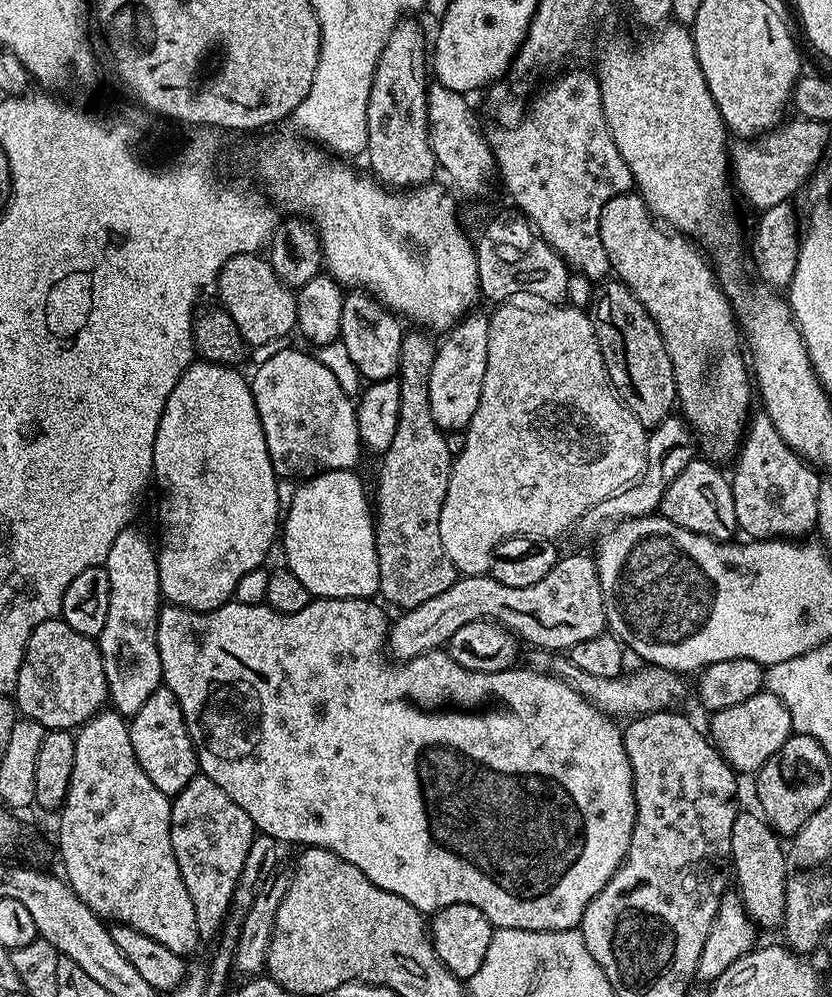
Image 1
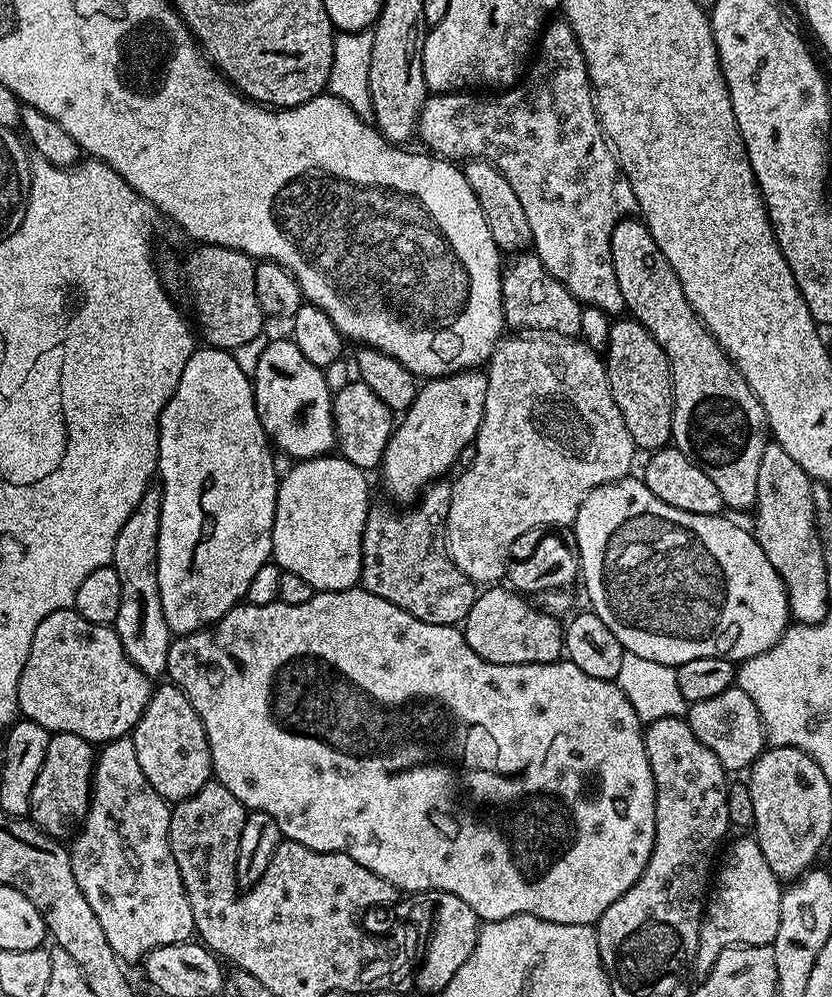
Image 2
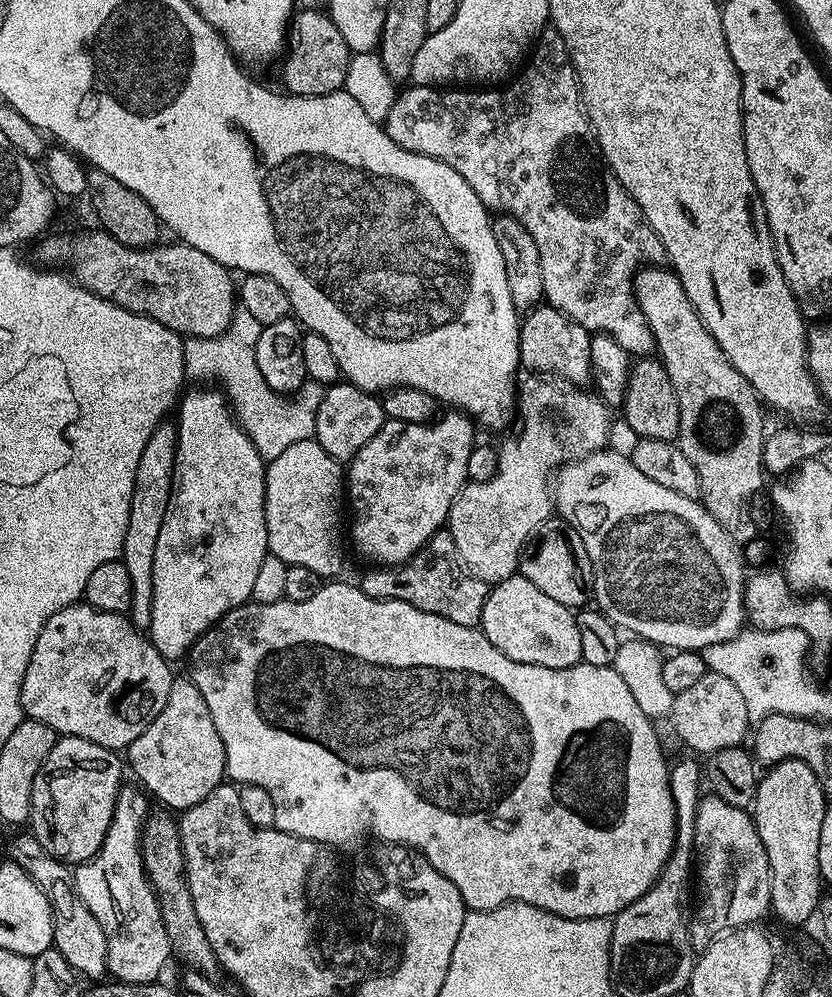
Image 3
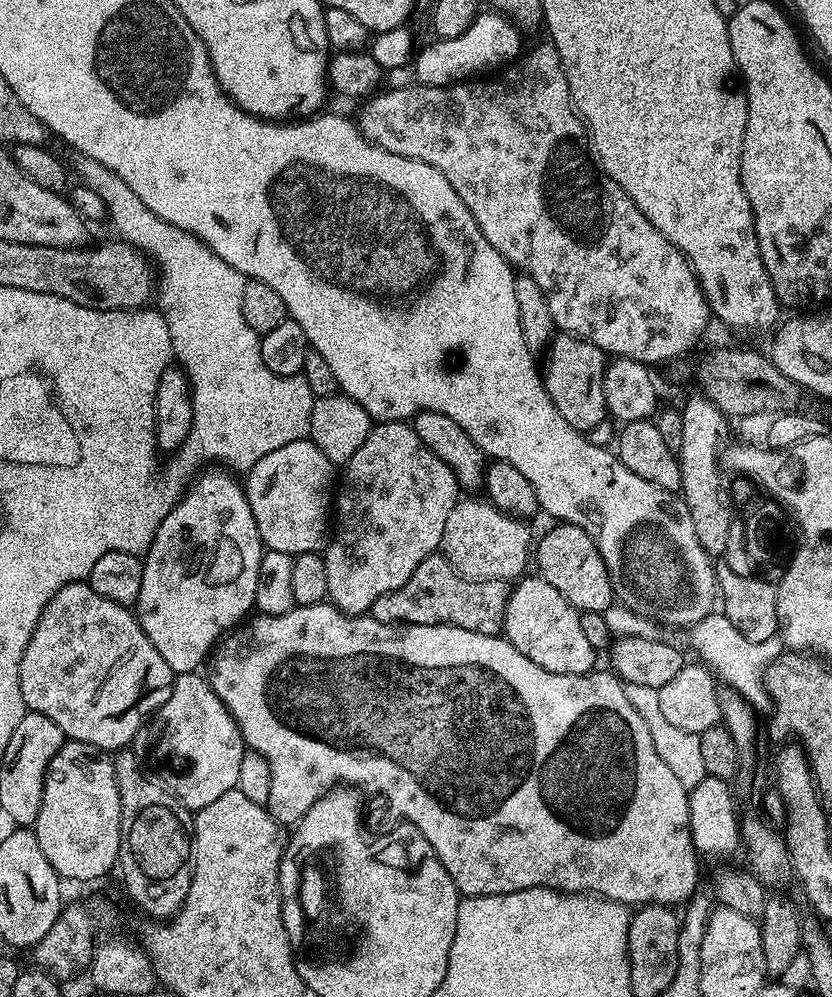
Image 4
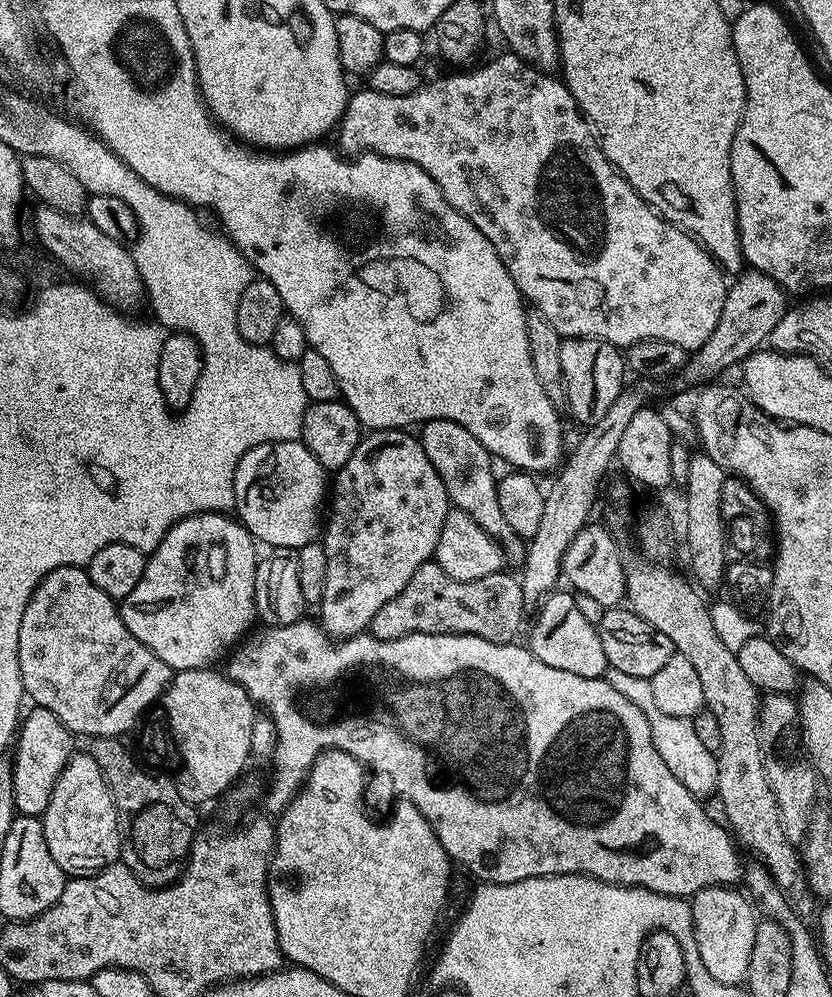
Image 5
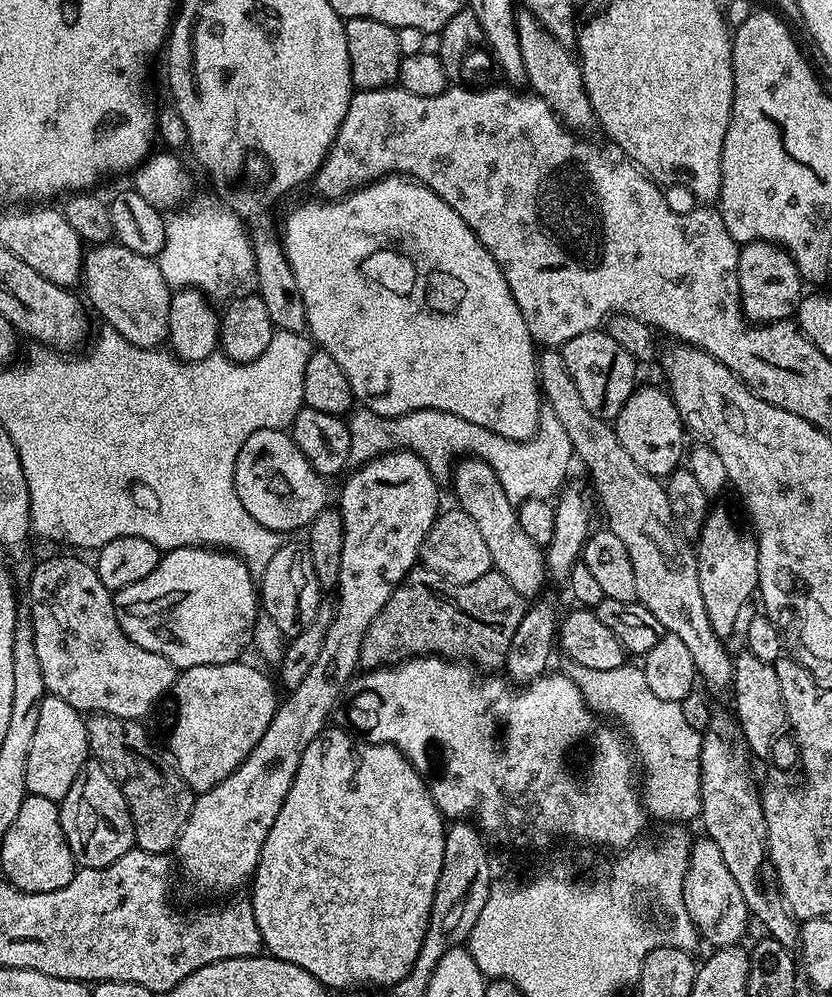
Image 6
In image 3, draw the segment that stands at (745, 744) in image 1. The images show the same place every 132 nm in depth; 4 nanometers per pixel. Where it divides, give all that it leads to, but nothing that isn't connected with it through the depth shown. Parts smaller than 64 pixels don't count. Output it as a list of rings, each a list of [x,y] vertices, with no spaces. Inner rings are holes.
[[[707,672],[703,678],[695,686],[690,686],[687,690],[675,693],[675,700],[672,704],[670,713],[670,721],[676,727],[676,736],[688,748],[693,748],[696,752],[704,752],[703,754],[711,754],[718,750],[726,750],[727,748],[738,748],[745,743],[744,739],[749,739],[750,721],[748,719],[748,711],[746,710],[746,702],[742,699],[742,693],[738,690],[738,686],[734,686],[734,682],[730,682],[730,678],[722,678],[722,674],[717,672]]]

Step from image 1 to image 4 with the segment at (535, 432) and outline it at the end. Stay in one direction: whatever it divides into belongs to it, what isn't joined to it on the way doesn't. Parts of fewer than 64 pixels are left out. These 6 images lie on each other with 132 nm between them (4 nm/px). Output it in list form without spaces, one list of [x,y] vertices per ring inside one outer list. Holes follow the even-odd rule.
[[[461,498],[446,514],[446,530],[442,534],[440,548],[442,555],[454,566],[454,570],[460,576],[468,580],[507,580],[516,582],[525,575],[524,567],[530,564],[530,553],[534,548],[534,535],[527,528],[523,519],[508,515],[502,509],[498,509],[487,499],[467,500]]]

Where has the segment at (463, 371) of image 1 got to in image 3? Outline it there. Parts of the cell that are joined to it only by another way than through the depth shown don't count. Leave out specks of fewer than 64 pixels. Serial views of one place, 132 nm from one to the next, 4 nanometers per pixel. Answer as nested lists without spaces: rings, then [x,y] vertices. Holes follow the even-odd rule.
[[[459,410],[445,411],[445,416],[427,424],[385,419],[384,424],[346,464],[346,500],[352,511],[352,544],[376,566],[404,564],[434,533],[447,525],[454,498],[469,483],[467,463],[474,447],[472,417]]]

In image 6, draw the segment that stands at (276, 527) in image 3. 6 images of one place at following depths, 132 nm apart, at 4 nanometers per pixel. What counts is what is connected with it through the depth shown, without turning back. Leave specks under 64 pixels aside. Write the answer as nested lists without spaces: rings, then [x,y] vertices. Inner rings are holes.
[[[260,428],[257,432],[251,432],[236,451],[234,482],[238,498],[254,519],[261,520],[266,525],[276,526],[286,523],[287,520],[292,524],[307,525],[313,515],[325,507],[324,480],[320,476],[323,475],[302,455],[291,435],[278,428]]]

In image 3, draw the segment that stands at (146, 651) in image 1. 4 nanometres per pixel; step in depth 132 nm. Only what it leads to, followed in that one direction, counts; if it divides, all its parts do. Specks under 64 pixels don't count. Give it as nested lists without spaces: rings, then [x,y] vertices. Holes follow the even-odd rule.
[[[161,422],[154,430],[154,434],[150,434],[142,450],[142,458],[138,458],[138,470],[134,470],[134,494],[130,502],[130,518],[126,522],[126,542],[122,542],[120,555],[126,571],[130,573],[132,591],[130,619],[140,630],[148,629],[152,617],[154,546],[158,546],[158,530],[162,530],[162,522],[170,506],[175,461],[176,425],[172,422]]]

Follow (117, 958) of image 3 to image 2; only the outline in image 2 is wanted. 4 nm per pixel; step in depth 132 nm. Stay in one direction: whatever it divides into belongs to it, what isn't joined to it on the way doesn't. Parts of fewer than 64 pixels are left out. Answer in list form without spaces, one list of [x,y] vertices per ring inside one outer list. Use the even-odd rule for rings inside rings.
[[[132,739],[109,740],[95,753],[92,803],[88,805],[84,823],[71,841],[70,851],[74,878],[78,878],[78,886],[82,886],[86,902],[90,902],[94,914],[98,914],[98,922],[102,922],[102,931],[106,933],[106,942],[110,942],[114,954],[124,962],[140,962],[158,946],[193,939],[196,930],[190,898],[187,897],[182,874],[174,862],[168,841],[171,813],[169,801],[160,797],[154,786],[146,782],[146,774],[142,774],[142,766],[138,766],[138,754],[134,754]]]

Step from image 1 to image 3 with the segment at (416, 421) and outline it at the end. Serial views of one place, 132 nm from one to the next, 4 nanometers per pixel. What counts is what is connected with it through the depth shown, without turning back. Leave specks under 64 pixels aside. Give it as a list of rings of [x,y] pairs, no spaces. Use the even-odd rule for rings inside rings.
[[[448,531],[434,533],[426,546],[418,549],[416,555],[411,556],[404,564],[372,566],[369,569],[369,572],[358,580],[358,587],[370,594],[370,598],[410,602],[410,606],[426,610],[430,614],[438,614],[442,618],[450,618],[450,622],[458,622],[458,626],[474,628],[479,625],[490,585],[466,571],[454,546],[454,538]]]

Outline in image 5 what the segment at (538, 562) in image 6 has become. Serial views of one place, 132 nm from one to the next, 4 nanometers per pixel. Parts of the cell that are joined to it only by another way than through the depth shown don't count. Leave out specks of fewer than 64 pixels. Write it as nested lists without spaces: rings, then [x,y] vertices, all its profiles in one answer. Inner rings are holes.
[[[449,419],[427,420],[421,430],[421,444],[431,464],[438,470],[443,485],[446,486],[449,503],[457,511],[470,514],[478,526],[495,538],[507,565],[521,567],[526,559],[527,543],[512,530],[512,526],[504,516],[498,496],[499,481],[497,475],[494,476],[491,453],[485,450],[474,434],[464,426],[450,422]]]

